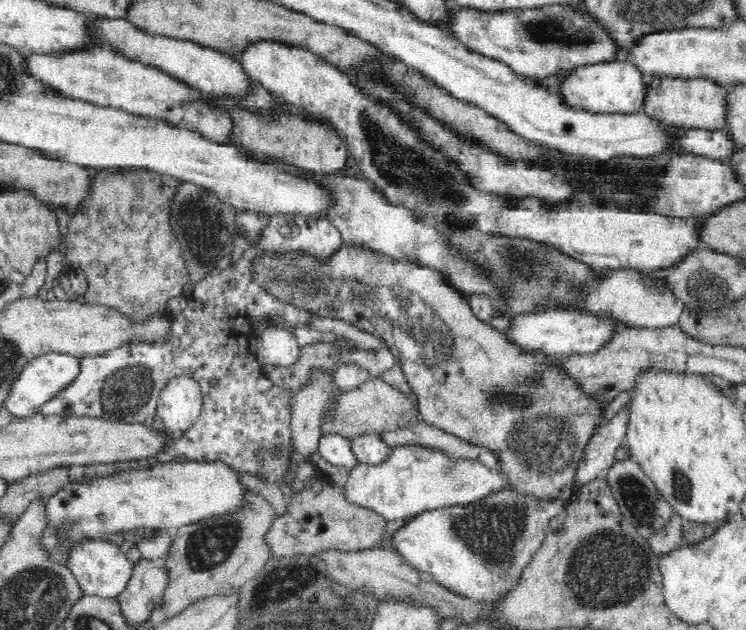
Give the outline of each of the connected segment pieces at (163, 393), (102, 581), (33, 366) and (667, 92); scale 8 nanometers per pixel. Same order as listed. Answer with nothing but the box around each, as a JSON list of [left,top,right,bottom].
[[157,375,202,432],[67,539,133,599],[3,353,78,420],[642,75,726,129]]

